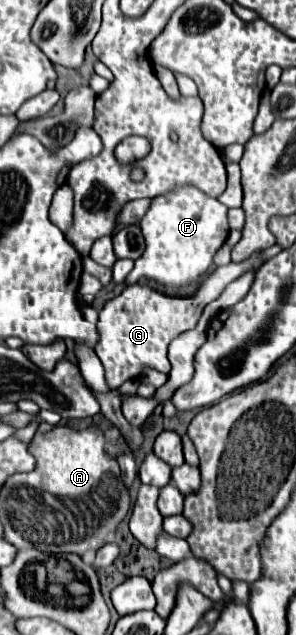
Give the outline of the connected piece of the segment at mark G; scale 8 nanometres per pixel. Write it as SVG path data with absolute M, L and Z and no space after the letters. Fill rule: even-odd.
M262 251L250 255L242 263L228 263L216 267L200 285L194 297L168 297L146 285L128 285L118 297L110 299L100 311L98 321L98 357L106 369L106 381L112 389L118 389L126 379L136 379L142 367L152 367L162 373L170 373L170 361L166 357L168 345L172 339L182 335L188 329L194 329L202 309L220 297L228 283L244 275L246 271L256 271L262 267Z

